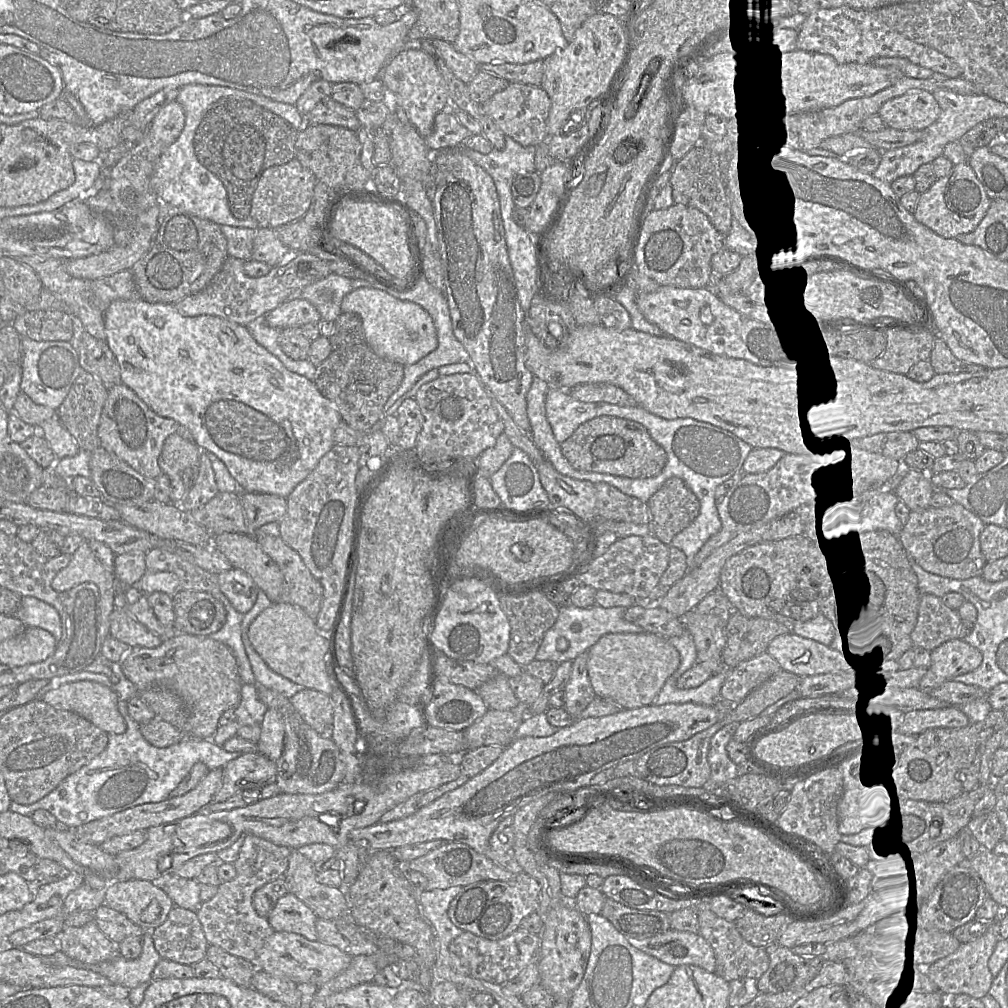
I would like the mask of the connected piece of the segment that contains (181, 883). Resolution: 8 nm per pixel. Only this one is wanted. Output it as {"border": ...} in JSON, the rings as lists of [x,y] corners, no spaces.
{"border":[[[167,875],[152,883],[160,887],[177,907],[196,912],[202,904],[200,899],[201,885],[195,879]]]}

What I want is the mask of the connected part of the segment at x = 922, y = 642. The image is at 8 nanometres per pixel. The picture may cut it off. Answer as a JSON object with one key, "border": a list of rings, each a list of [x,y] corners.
{"border":[[[922,594],[910,646],[932,651],[947,641],[958,639],[961,622],[957,611],[944,605],[941,598]]]}

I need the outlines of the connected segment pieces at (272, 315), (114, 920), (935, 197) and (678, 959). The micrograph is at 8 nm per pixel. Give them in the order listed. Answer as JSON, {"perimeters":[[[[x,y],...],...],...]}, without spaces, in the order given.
{"perimeters":[[[[299,298],[284,302],[265,315],[266,323],[279,330],[302,327],[305,324],[319,323],[321,315],[308,300]]],[[[102,905],[94,912],[94,923],[114,944],[129,937],[142,937],[145,931],[124,914]]],[[[968,162],[953,166],[952,171],[920,193],[915,219],[943,238],[956,238],[975,230],[985,216],[991,200]]],[[[670,929],[665,933],[649,938],[625,938],[634,948],[674,967],[692,964],[710,973],[715,972],[714,951],[698,933]]]]}

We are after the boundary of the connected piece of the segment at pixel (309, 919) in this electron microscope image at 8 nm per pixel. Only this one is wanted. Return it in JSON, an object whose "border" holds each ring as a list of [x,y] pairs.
{"border":[[[291,893],[277,901],[267,920],[274,931],[299,934],[310,941],[318,940],[316,930],[318,917]]]}

